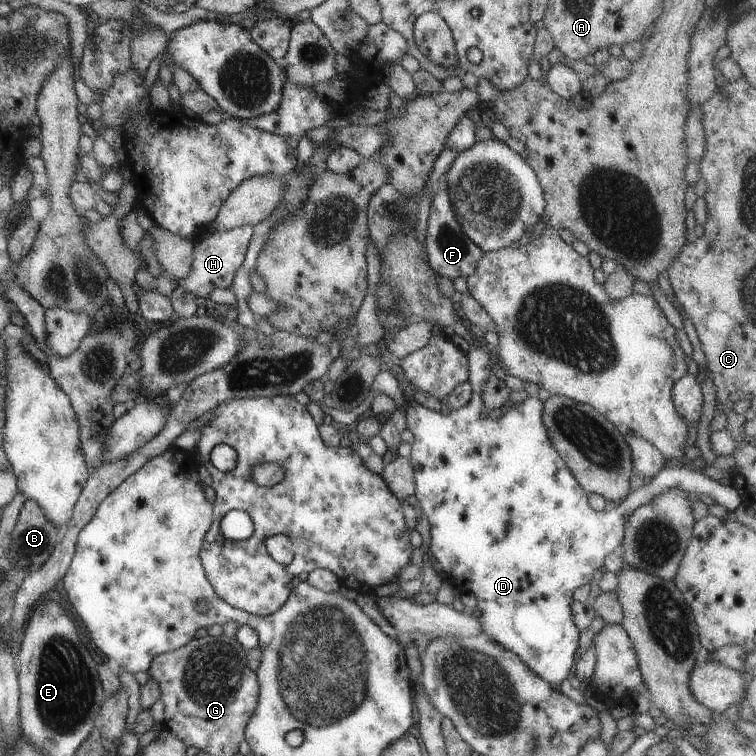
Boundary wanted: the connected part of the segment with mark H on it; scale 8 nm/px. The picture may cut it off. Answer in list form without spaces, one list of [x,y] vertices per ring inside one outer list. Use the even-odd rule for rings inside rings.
[[[243,224],[231,229],[218,229],[209,237],[205,237],[202,245],[193,254],[190,274],[185,279],[179,280],[178,284],[182,285],[195,297],[200,296],[205,299],[209,298],[209,294],[215,288],[231,288],[232,279],[242,262],[244,262],[244,256],[248,250],[253,230],[254,227],[251,224]]]

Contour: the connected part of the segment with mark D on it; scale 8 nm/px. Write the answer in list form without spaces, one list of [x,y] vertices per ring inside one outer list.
[[[480,344],[471,346],[467,352],[467,359],[469,362],[469,380],[473,393],[470,402],[464,405],[462,408],[451,410],[450,414],[444,415],[440,411],[434,411],[424,407],[422,404],[416,401],[409,401],[404,391],[398,383],[398,379],[390,373],[388,370],[381,370],[374,379],[371,391],[378,390],[379,393],[386,393],[394,402],[397,408],[405,408],[405,417],[407,420],[407,428],[415,435],[415,442],[412,442],[411,454],[409,456],[412,468],[413,479],[415,480],[415,495],[420,501],[420,506],[425,513],[424,519],[426,523],[431,526],[431,545],[430,551],[435,556],[439,566],[442,566],[442,570],[453,584],[453,586],[460,592],[474,592],[477,598],[477,607],[481,614],[478,620],[481,624],[481,632],[484,633],[489,639],[501,644],[505,649],[511,650],[514,654],[517,654],[522,661],[526,663],[526,666],[533,673],[541,676],[545,681],[548,681],[552,686],[561,684],[561,682],[567,678],[574,666],[574,656],[576,656],[576,650],[578,650],[578,638],[580,636],[579,628],[574,624],[571,604],[573,603],[574,591],[586,583],[590,583],[593,580],[593,574],[598,571],[598,568],[605,564],[605,558],[613,552],[623,541],[625,533],[626,519],[630,516],[632,511],[635,511],[640,505],[650,502],[657,494],[663,493],[668,489],[678,489],[686,491],[691,497],[699,494],[708,494],[712,496],[716,503],[721,504],[724,508],[734,512],[742,500],[740,495],[732,485],[724,486],[717,481],[714,481],[701,473],[699,470],[687,469],[686,466],[664,467],[653,478],[653,480],[645,485],[643,488],[631,492],[623,500],[623,502],[610,511],[594,511],[588,503],[589,493],[584,490],[576,477],[572,474],[572,471],[568,468],[568,465],[562,460],[560,453],[554,448],[548,436],[547,428],[543,423],[543,402],[538,399],[537,396],[528,398],[521,403],[516,403],[510,411],[506,412],[498,420],[489,418],[482,418],[480,415],[483,409],[482,400],[482,384],[493,373],[493,364],[490,362],[490,356],[482,349]]]

